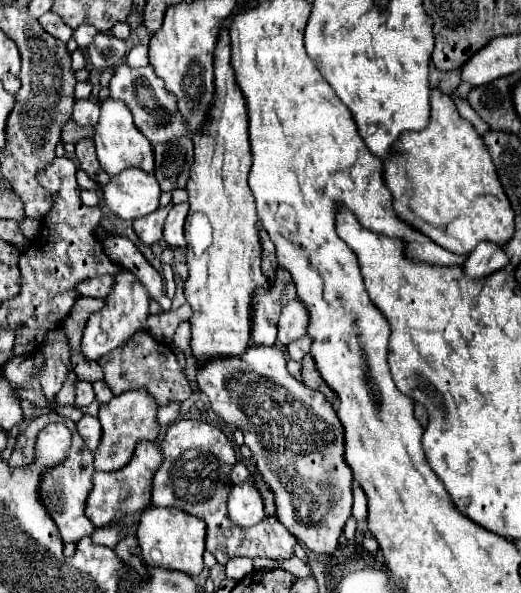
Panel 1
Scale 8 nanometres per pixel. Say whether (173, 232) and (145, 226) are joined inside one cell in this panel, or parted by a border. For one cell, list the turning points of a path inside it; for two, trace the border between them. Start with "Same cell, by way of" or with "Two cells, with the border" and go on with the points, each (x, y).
Two cells, with the border (163, 242), (164, 223), (166, 222), (168, 213), (170, 212), (171, 204)

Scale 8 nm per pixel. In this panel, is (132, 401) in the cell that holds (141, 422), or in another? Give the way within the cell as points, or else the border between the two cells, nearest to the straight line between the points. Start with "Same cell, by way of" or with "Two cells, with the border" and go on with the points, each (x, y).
Same cell, by way of (139, 406)

